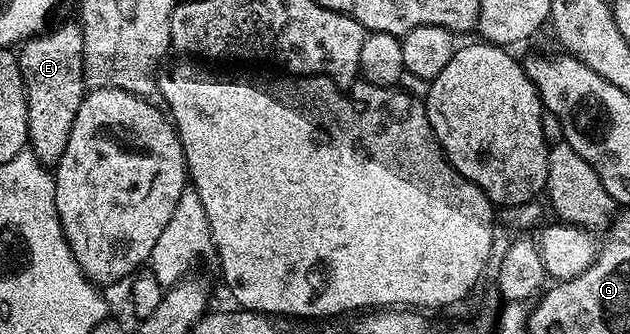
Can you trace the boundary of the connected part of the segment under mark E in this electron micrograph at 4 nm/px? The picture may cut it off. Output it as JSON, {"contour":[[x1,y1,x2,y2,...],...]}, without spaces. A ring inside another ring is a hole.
{"contour":[[72,22,53,28,24,40,17,52,27,95,29,150,44,166,58,164,61,154,65,154,73,130,73,118,77,118,77,110,81,110,85,95,82,27]]}

